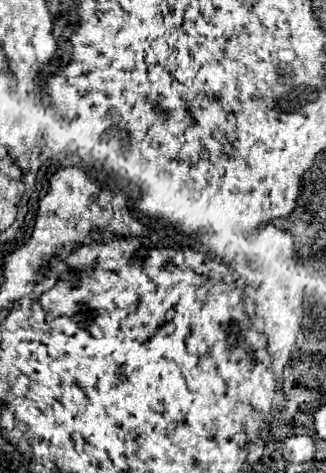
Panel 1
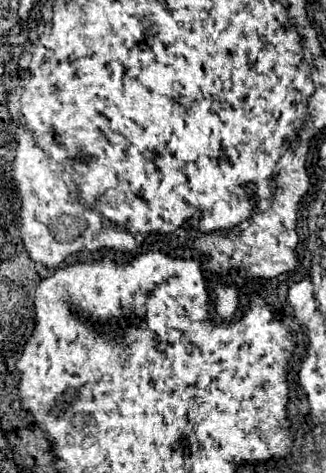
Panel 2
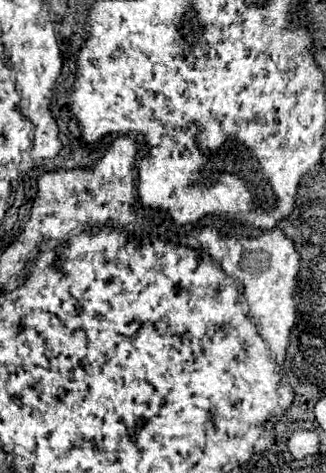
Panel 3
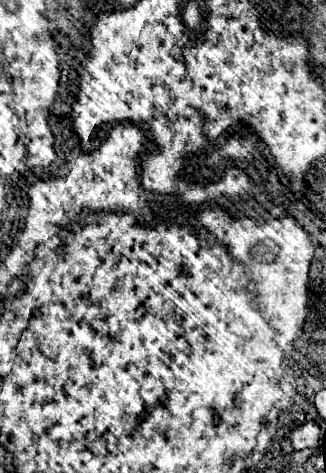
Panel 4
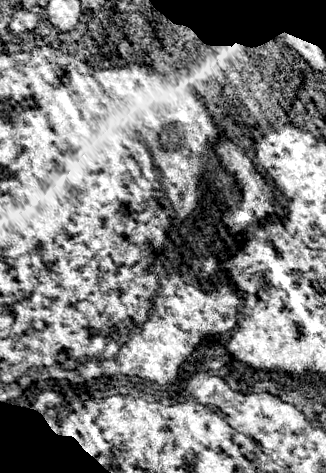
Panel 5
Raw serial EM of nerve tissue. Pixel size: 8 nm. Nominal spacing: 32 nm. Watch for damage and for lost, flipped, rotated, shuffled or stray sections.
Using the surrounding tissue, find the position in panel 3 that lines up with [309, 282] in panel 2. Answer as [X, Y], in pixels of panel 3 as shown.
[35, 157]

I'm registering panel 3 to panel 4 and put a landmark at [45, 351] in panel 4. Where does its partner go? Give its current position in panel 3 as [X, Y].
[39, 359]

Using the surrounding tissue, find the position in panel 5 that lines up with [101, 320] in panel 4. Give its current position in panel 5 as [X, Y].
[46, 266]

